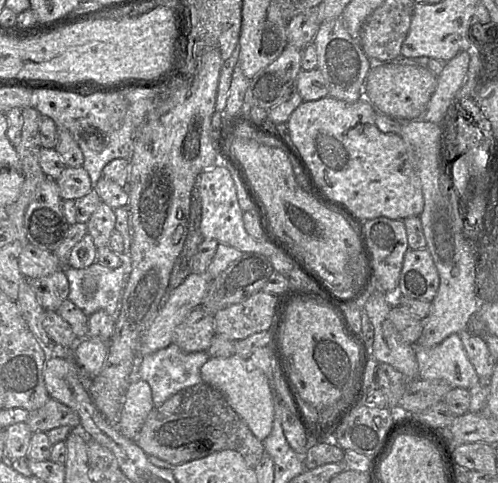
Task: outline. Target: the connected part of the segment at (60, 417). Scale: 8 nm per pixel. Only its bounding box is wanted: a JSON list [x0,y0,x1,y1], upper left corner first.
[24,398,80,432]

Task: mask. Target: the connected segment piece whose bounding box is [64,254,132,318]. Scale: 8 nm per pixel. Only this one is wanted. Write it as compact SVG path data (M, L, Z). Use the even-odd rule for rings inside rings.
M121 254L121 265L111 269L97 262L85 269L66 266L64 274L69 282L68 300L80 308L88 317L103 310L116 318L120 309L121 297L132 269L129 254ZM84 277L96 278L98 288L93 296L86 296L81 287Z

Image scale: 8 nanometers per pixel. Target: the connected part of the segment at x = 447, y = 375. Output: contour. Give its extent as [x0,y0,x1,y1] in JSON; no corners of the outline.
[414,334,480,388]

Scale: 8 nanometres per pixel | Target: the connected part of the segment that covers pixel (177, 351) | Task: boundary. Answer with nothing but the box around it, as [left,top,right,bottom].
[138,343,208,406]

